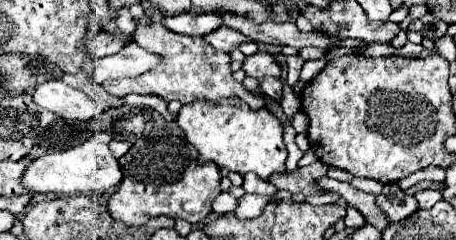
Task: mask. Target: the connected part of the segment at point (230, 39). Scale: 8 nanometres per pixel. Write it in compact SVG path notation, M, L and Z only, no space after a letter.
M221 25L219 29L215 29L213 33L207 33L203 39L205 39L209 45L213 45L215 49L221 49L221 51L225 51L225 53L229 53L229 51L237 49L241 43L249 41L243 33L239 33L239 31L231 29L231 27L225 27L225 25Z

